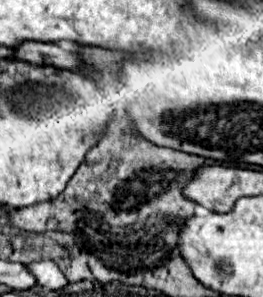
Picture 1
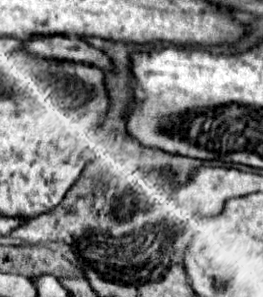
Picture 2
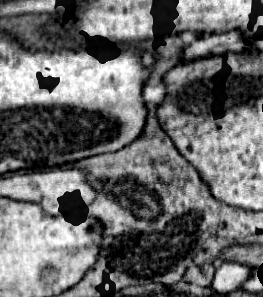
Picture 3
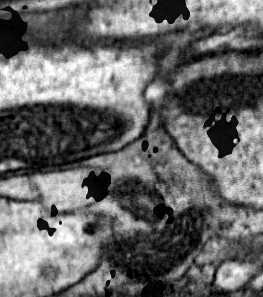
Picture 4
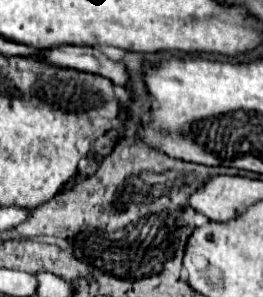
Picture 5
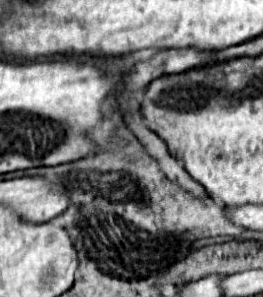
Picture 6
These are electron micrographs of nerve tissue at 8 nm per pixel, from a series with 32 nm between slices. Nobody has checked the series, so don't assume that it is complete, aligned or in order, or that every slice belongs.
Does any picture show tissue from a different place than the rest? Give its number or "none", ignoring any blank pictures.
none

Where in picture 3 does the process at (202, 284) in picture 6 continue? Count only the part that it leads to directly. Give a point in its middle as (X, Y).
(228, 277)

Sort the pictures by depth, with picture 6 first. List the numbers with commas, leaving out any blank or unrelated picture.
6, 5, 2, 1, 3, 4

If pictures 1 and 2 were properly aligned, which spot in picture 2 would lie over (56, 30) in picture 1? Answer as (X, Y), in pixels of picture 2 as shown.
(60, 18)

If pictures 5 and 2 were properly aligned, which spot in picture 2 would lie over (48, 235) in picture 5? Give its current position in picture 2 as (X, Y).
(53, 241)

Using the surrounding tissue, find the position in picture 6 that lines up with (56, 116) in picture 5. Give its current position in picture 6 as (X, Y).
(206, 116)

